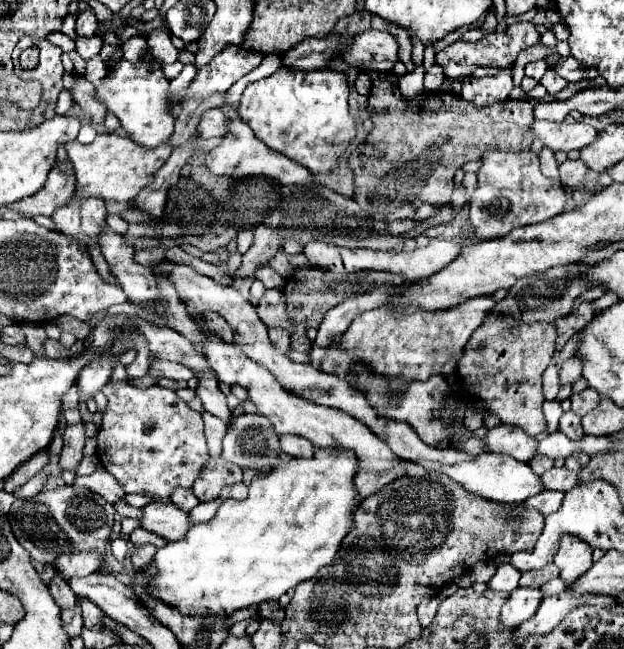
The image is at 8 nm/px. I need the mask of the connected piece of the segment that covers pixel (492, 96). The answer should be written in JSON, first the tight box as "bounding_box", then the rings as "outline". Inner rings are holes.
{"bounding_box":[461,66,513,106],"outline":[[[513,66],[507,70],[497,68],[479,68],[473,76],[465,78],[461,96],[465,100],[475,102],[477,106],[489,106],[497,100],[507,100],[511,88],[513,88]]]}

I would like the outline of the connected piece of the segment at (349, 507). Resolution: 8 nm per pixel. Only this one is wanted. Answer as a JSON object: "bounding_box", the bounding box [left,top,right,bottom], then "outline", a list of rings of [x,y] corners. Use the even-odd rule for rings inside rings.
{"bounding_box":[149,448,359,614],"outline":[[[315,448],[315,454],[313,458],[303,458],[303,460],[297,460],[297,458],[291,458],[283,464],[279,464],[277,468],[273,470],[267,470],[267,472],[259,472],[251,484],[249,484],[249,496],[245,500],[223,500],[223,504],[219,506],[217,514],[209,520],[209,522],[199,522],[199,524],[193,524],[193,528],[187,532],[187,536],[183,540],[177,540],[177,542],[167,542],[163,548],[157,550],[153,562],[157,566],[157,576],[149,582],[149,590],[155,598],[161,598],[163,602],[179,608],[183,614],[207,614],[207,612],[215,612],[215,614],[233,614],[235,610],[239,608],[247,608],[251,604],[261,604],[265,600],[279,600],[281,594],[285,594],[287,590],[295,588],[301,580],[307,580],[307,578],[313,578],[317,576],[319,568],[323,566],[329,566],[337,552],[339,552],[339,546],[341,546],[341,540],[349,534],[349,530],[353,528],[353,514],[359,506],[359,498],[357,498],[357,488],[355,488],[355,478],[357,474],[357,458],[353,458],[353,454],[349,454],[349,450],[317,450]]]}

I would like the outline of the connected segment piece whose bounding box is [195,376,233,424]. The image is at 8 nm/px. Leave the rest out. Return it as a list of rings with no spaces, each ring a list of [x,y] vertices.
[[[201,376],[199,378],[199,386],[197,386],[197,396],[201,398],[205,410],[217,418],[221,418],[225,424],[231,422],[231,410],[227,408],[227,400],[225,400],[225,394],[219,390],[217,386],[219,382],[211,376]]]

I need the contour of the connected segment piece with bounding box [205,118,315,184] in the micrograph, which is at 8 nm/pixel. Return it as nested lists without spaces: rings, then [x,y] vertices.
[[[241,118],[229,120],[227,136],[223,138],[223,142],[217,148],[213,148],[207,154],[205,164],[217,176],[231,176],[231,178],[261,178],[263,176],[263,178],[271,178],[279,184],[307,184],[307,182],[313,184],[315,182],[313,174],[305,166],[297,164],[295,160],[289,160],[287,156],[283,156],[275,150],[269,150]]]

